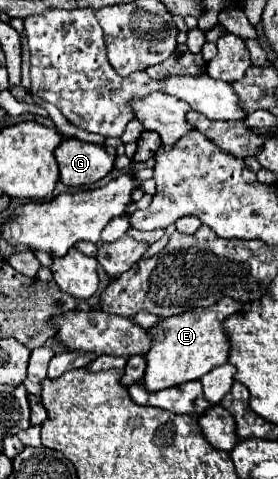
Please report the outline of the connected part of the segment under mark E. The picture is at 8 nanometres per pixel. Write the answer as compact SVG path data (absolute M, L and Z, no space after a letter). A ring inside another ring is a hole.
M222 297L218 303L206 309L186 311L182 315L172 315L160 319L154 327L148 329L148 339L152 341L150 351L144 355L146 373L142 377L142 385L148 393L162 391L166 387L174 387L178 383L194 381L212 371L218 365L228 361L228 337L222 331L222 321L242 309L242 303Z

